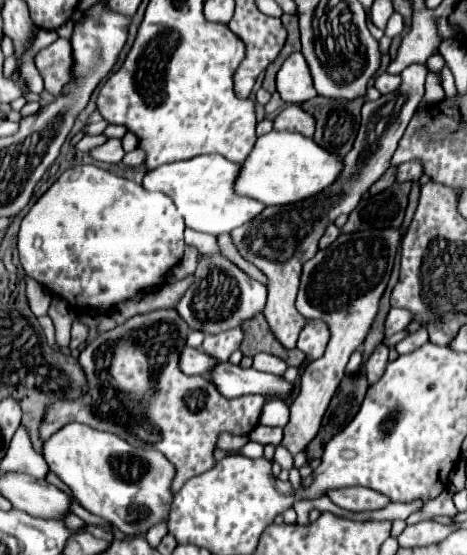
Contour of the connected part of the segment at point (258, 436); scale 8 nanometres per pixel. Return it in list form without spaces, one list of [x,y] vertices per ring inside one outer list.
[[[259,424],[259,426],[255,426],[255,430],[251,430],[249,438],[255,442],[261,442],[261,444],[275,444],[277,446],[283,440],[283,428],[271,428],[271,426]]]

